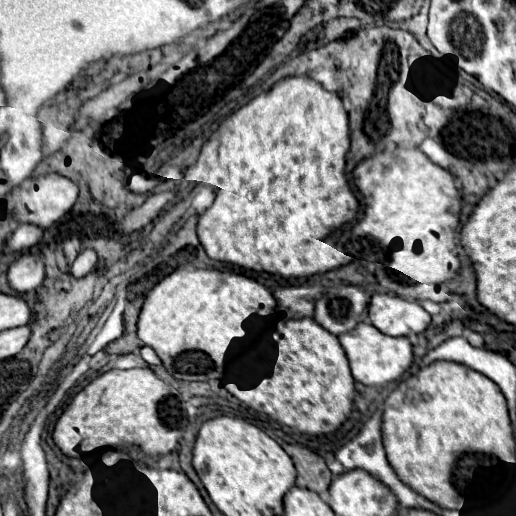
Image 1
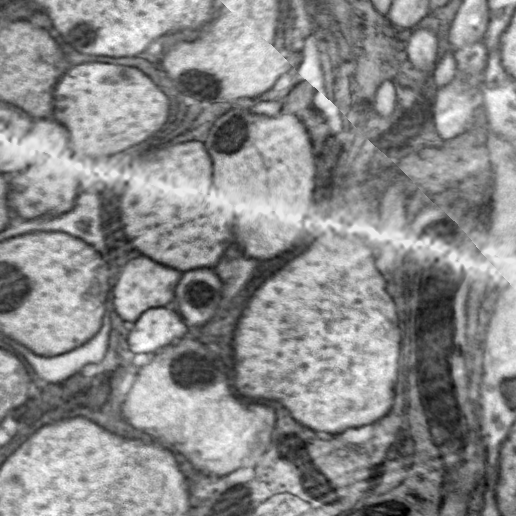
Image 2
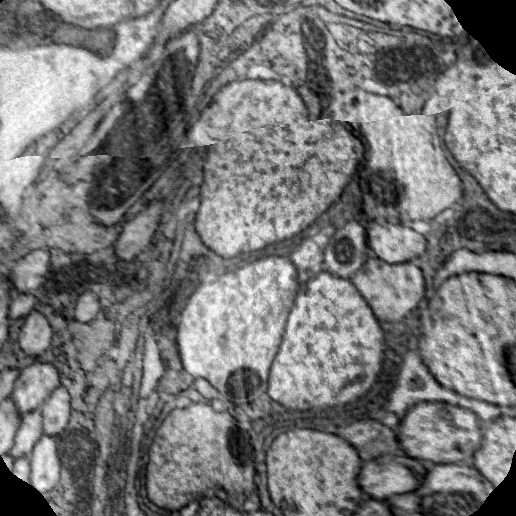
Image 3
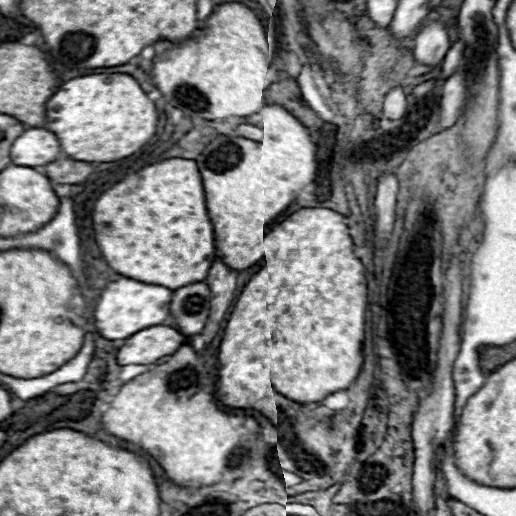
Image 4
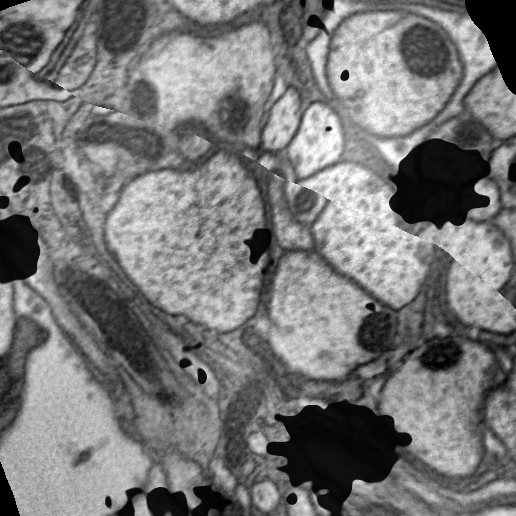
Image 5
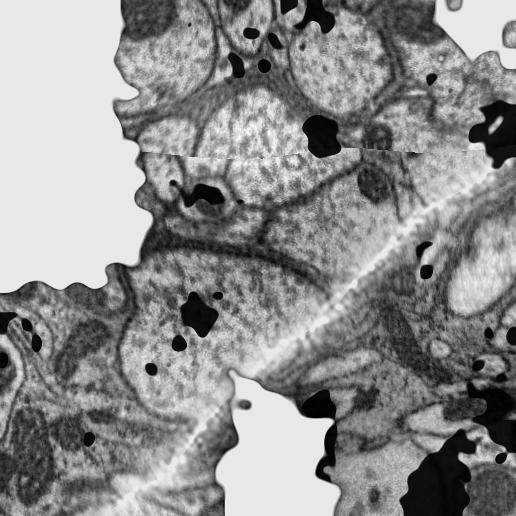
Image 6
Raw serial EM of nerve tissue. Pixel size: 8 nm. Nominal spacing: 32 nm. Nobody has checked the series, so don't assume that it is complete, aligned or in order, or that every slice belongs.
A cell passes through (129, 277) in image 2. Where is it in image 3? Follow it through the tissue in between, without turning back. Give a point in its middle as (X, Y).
(391, 291)

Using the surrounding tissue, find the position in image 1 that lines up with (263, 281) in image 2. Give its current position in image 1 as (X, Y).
(286, 276)

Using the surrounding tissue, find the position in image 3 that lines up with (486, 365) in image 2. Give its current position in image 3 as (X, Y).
(109, 77)

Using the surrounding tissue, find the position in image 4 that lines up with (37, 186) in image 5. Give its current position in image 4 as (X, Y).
(383, 460)

